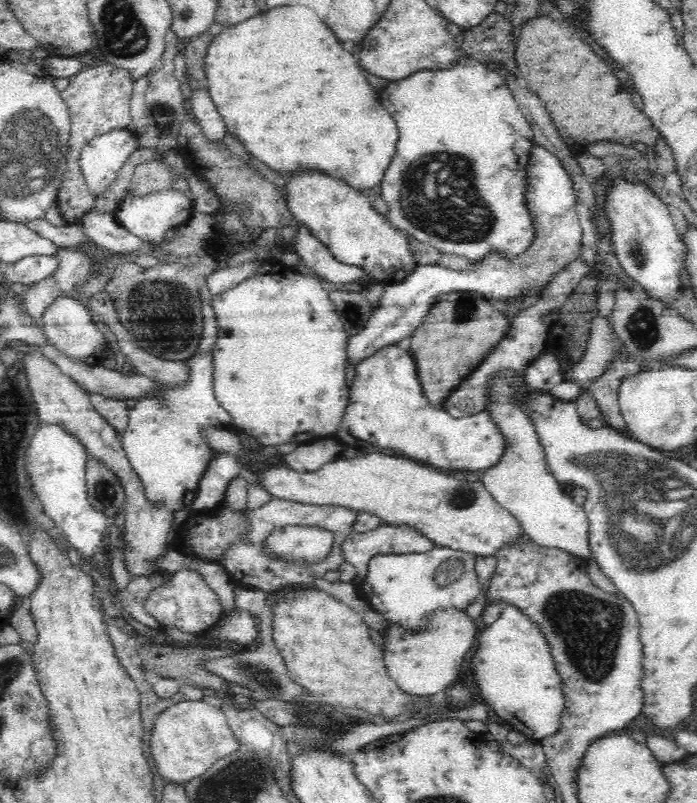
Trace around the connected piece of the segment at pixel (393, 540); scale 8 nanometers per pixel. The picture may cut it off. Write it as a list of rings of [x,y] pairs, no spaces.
[[[381,524],[368,532],[352,532],[345,540],[345,560],[357,568],[358,581],[368,572],[368,562],[376,554],[426,552],[437,546],[409,524]]]

